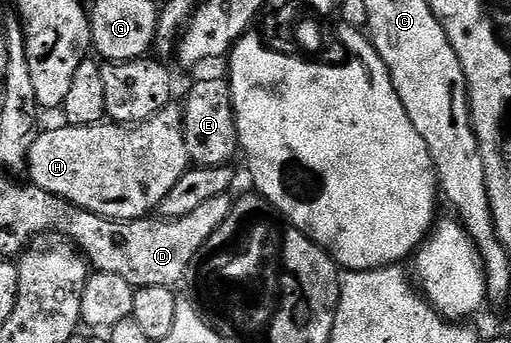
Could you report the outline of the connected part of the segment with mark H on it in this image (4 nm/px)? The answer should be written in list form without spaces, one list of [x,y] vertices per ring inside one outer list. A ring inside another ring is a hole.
[[[170,103],[167,108],[160,110],[152,118],[148,118],[139,124],[125,125],[116,124],[113,122],[103,122],[93,124],[92,126],[61,126],[62,128],[50,128],[39,131],[38,138],[32,148],[30,148],[28,164],[26,169],[27,176],[29,175],[31,185],[35,188],[42,189],[45,192],[51,193],[62,200],[69,201],[74,207],[87,209],[89,212],[97,214],[97,216],[108,217],[110,220],[137,220],[143,219],[149,215],[151,211],[157,209],[157,206],[167,197],[172,187],[176,186],[180,178],[186,171],[189,171],[192,161],[188,154],[187,144],[184,138],[184,130],[182,129],[182,110],[177,103]]]

